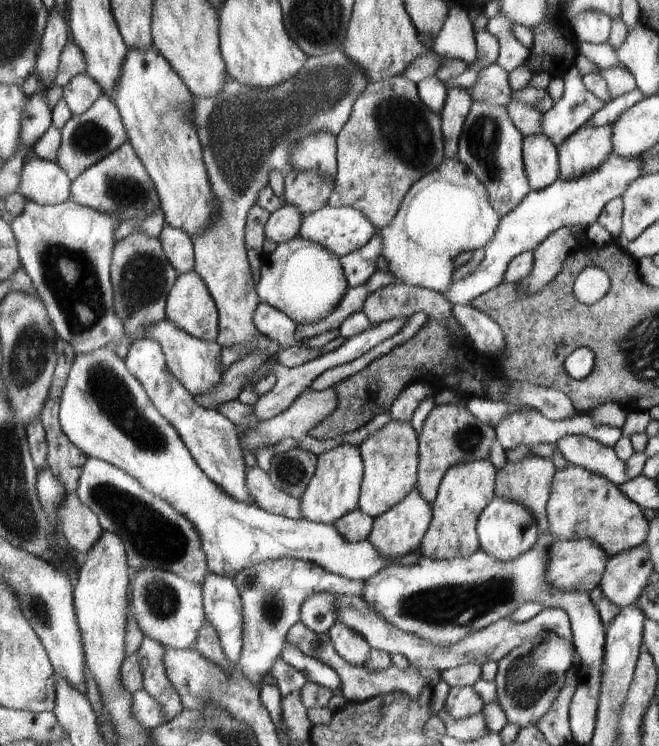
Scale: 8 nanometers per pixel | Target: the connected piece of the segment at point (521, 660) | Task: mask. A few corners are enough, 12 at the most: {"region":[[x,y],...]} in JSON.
{"region":[[541,631],[498,663],[508,724],[536,724],[574,663],[573,644]]}

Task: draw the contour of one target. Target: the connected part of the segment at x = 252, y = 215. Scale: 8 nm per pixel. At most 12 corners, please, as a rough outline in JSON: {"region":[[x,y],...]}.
{"region":[[254,204],[246,216],[245,247],[255,284],[264,259],[270,212]]}

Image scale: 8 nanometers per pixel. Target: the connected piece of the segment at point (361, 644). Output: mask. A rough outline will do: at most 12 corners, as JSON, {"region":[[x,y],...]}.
{"region":[[344,624],[328,630],[338,656],[363,667],[368,642]]}

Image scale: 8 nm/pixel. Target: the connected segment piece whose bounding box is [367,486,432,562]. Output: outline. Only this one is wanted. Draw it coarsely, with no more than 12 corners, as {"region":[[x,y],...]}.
{"region":[[416,486],[367,539],[394,562],[419,550],[432,507]]}

